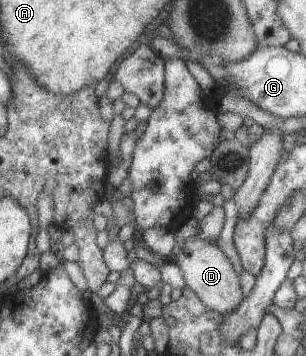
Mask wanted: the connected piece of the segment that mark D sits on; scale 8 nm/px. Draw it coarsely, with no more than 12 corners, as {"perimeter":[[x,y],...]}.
{"perimeter":[[186,240],[173,262],[186,286],[226,315],[243,300],[215,243]]}

